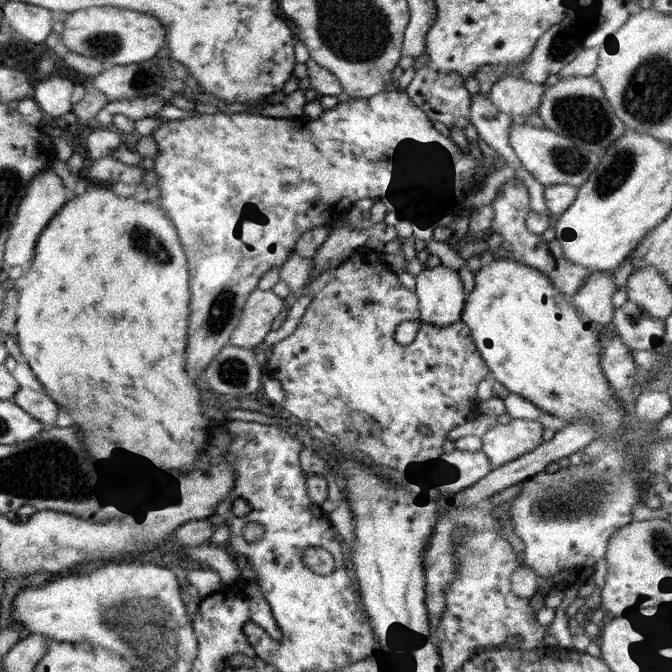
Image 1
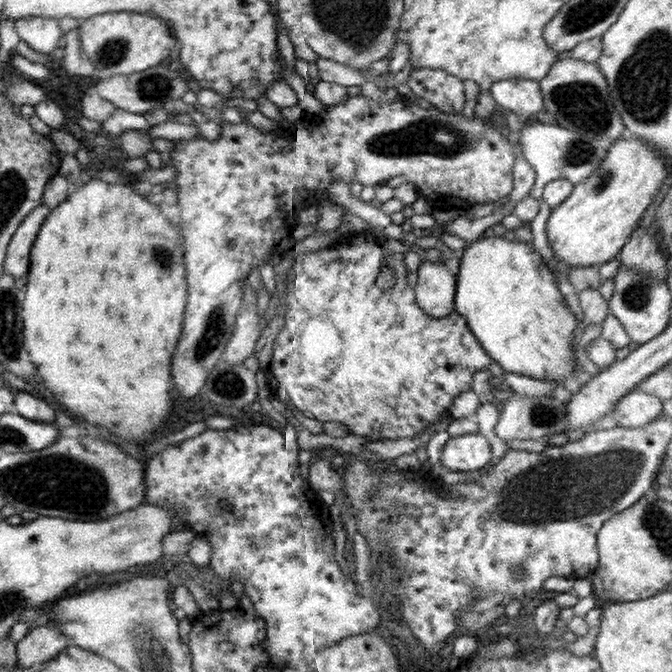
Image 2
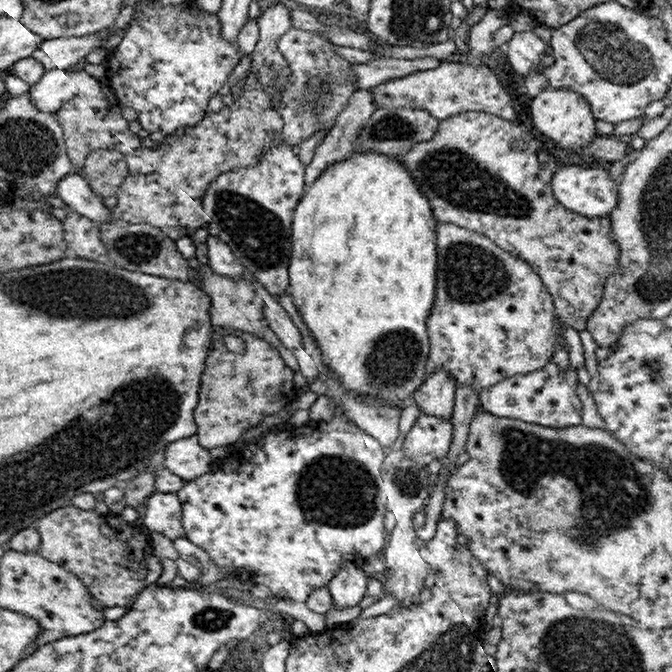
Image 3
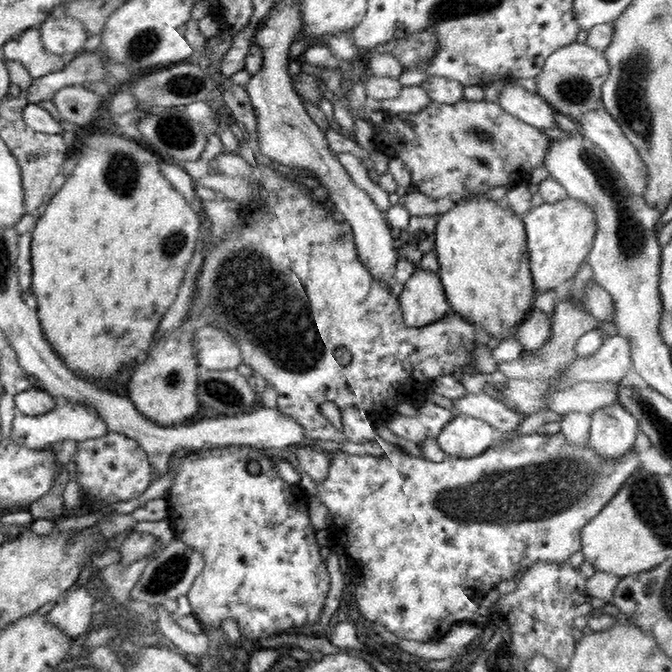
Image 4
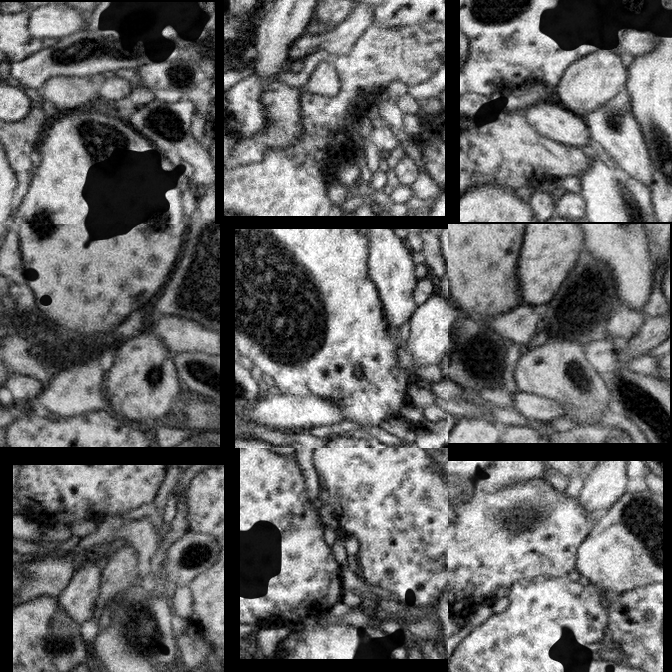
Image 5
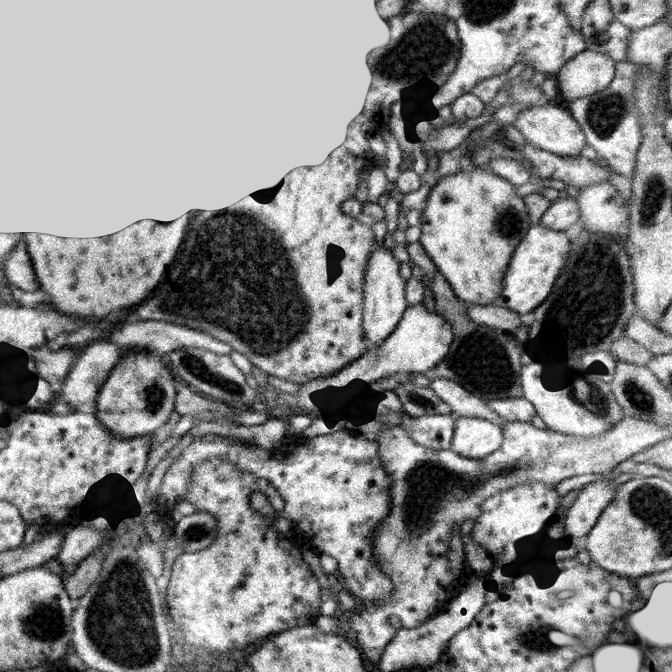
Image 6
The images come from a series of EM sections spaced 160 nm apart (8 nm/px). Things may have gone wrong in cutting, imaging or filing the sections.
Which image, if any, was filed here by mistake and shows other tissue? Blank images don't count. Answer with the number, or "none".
3

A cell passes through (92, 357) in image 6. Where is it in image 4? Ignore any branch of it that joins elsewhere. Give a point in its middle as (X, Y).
(74, 422)

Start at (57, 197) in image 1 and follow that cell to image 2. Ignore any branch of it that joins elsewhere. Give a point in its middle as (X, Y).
(18, 260)

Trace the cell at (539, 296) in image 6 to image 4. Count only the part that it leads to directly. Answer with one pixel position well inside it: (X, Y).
(561, 235)

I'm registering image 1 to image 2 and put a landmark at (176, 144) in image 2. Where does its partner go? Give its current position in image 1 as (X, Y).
(175, 134)

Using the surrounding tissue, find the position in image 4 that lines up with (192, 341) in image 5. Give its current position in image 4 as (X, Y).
(204, 356)

